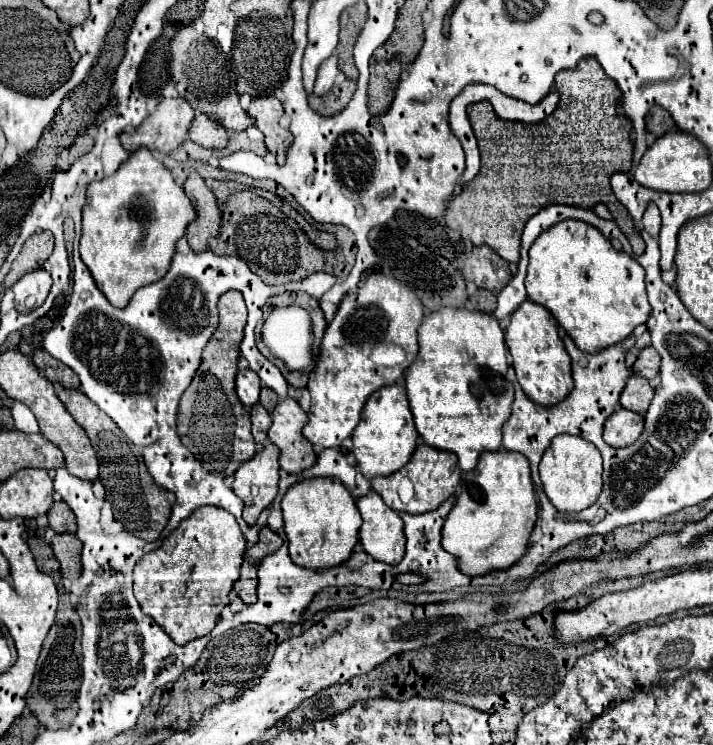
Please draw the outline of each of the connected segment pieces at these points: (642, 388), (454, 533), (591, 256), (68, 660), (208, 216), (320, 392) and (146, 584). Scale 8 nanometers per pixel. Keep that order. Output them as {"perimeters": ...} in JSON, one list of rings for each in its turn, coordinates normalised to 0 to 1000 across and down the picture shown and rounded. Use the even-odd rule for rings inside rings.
{"perimeters":[[[[884,503],[884,509],[878,511],[878,519],[870,530],[870,544],[875,549],[903,557],[912,546],[914,533],[917,533],[917,522],[914,522],[912,511],[898,503]]],[[[682,605],[668,632],[670,654],[654,654],[648,659],[620,707],[620,737],[640,748],[645,769],[656,774],[673,774],[724,758],[738,745],[741,723],[755,697],[755,672],[735,611]]],[[[788,297],[774,307],[763,310],[743,334],[743,353],[738,369],[741,401],[766,412],[777,428],[794,442],[802,458],[819,474],[839,474],[856,463],[875,458],[892,436],[900,436],[912,426],[912,407],[903,385],[903,361],[889,345],[875,337],[864,337],[858,326],[825,299]]],[[[84,812],[79,834],[62,858],[45,925],[39,928],[39,952],[65,979],[95,979],[109,957],[109,925],[115,917],[115,842],[101,812]]],[[[269,232],[258,246],[258,256],[275,281],[275,297],[264,305],[261,321],[272,340],[283,340],[295,332],[292,321],[306,315],[309,307],[309,283],[300,259],[289,251],[286,240],[278,232]]],[[[522,366],[505,377],[499,391],[482,399],[468,431],[454,447],[452,471],[432,511],[438,546],[432,554],[432,570],[424,581],[443,603],[477,600],[477,595],[499,576],[516,533],[567,506],[569,493],[578,490],[586,477],[586,439],[592,426],[595,415],[589,401],[550,369]],[[533,458],[561,463],[569,471],[569,485],[558,493],[527,493],[519,474]]],[[[275,683],[227,729],[224,737],[205,742],[188,761],[188,799],[196,817],[210,826],[247,866],[261,866],[292,852],[311,817],[323,809],[320,796],[337,774],[345,723],[314,683]]]]}

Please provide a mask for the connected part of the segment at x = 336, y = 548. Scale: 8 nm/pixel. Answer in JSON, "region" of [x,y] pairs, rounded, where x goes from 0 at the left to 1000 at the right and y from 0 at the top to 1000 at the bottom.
{"region":[[[443,640],[415,648],[396,670],[398,713],[404,721],[407,750],[429,764],[460,764],[480,758],[502,729],[502,710],[508,705],[499,670],[488,656],[463,640]]]}

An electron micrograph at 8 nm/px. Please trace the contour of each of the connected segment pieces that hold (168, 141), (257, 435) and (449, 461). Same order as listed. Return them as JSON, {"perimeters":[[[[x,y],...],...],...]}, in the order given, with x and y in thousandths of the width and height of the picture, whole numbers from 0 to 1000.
{"perimeters":[[[[227,133],[219,152],[210,154],[196,173],[191,173],[191,179],[168,181],[171,197],[180,205],[205,197],[210,203],[238,208],[261,189],[269,160],[272,146],[258,133]]],[[[362,541],[353,546],[353,584],[356,584],[356,592],[359,597],[370,597],[373,595],[373,581],[381,570],[381,562],[376,557],[376,552]]],[[[589,597],[569,627],[564,627],[561,632],[544,640],[519,643],[519,654],[553,686],[578,689],[578,691],[600,689],[600,686],[614,683],[617,675],[623,675],[628,667],[640,662],[640,654],[645,651],[645,643],[648,643],[648,630],[640,624],[642,624],[642,613],[637,608],[617,605],[603,597]]]]}

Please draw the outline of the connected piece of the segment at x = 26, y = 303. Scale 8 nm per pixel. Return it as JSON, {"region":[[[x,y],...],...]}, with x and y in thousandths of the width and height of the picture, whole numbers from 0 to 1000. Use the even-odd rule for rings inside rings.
{"region":[[[50,361],[45,366],[36,366],[34,372],[28,372],[28,377],[17,385],[22,401],[22,417],[25,420],[42,420],[48,415],[53,415],[73,385],[73,372],[67,364],[62,361]]]}

